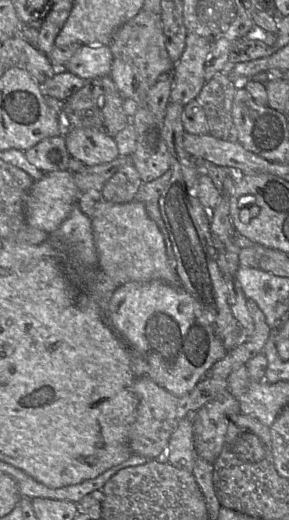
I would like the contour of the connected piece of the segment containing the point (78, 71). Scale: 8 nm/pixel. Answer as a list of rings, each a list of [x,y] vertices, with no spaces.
[[[82,45],[64,66],[53,69],[55,74],[68,71],[83,80],[92,80],[108,76],[113,59],[107,45]]]

